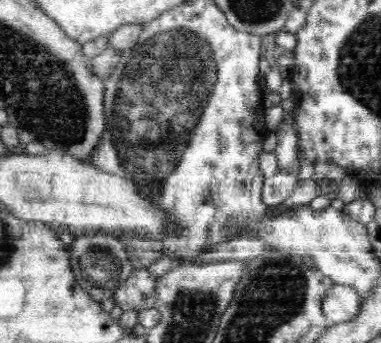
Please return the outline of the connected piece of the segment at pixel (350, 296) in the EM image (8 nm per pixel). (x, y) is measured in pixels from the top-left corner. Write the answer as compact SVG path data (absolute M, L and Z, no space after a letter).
M333 283L322 303L322 309L329 324L345 324L360 313L361 301L363 299L353 286Z

